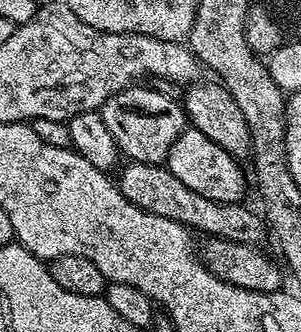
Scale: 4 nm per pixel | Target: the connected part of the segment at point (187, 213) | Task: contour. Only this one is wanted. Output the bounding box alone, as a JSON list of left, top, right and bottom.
[118,161,265,245]

